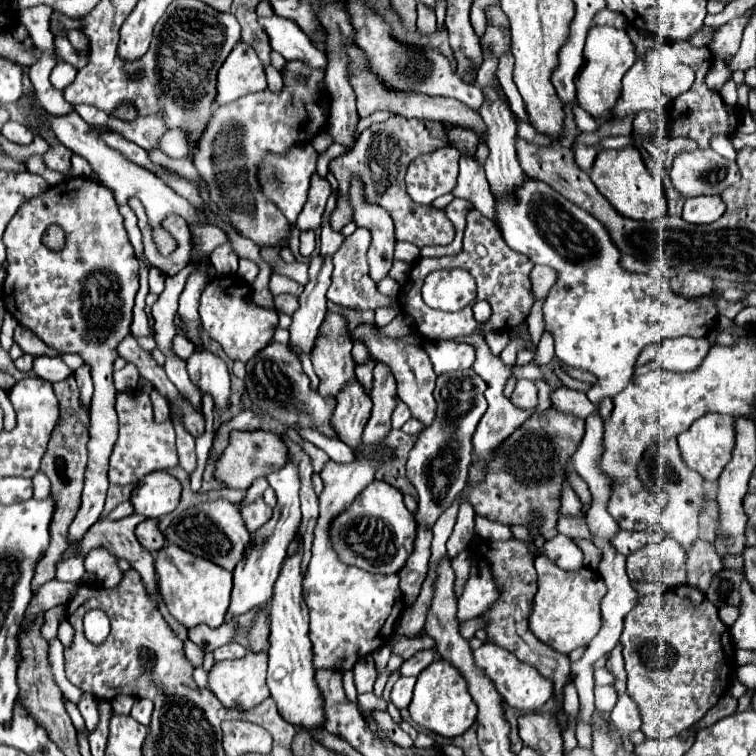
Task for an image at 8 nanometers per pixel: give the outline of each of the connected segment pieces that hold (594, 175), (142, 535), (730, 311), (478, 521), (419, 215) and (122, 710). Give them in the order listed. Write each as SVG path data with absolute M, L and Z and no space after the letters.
M634 145L622 149L602 149L598 151L594 165L590 169L590 179L594 181L596 189L610 201L610 205L630 219L658 219L666 215L666 197L660 185L656 185L644 167L644 161Z
M146 519L146 521L142 521L136 527L136 537L142 543L142 547L148 549L152 555L166 545L166 537L158 529L158 519Z
M723 297L716 300L716 307L720 315L726 315L730 319L736 317L736 313L742 309L741 303L728 303Z
M475 516L475 533L484 541L498 541L498 539L510 539L510 527L508 525L500 525L500 523L492 523L488 519Z
M394 115L382 123L374 123L366 131L360 133L354 149L350 153L344 153L330 161L330 169L338 181L342 199L338 201L330 223L334 231L340 231L346 223L350 223L350 205L348 205L348 185L352 175L360 175L366 183L366 197L372 203L378 203L386 207L392 215L394 229L396 229L396 241L408 241L416 247L426 245L448 245L454 239L454 225L448 221L442 209L434 209L432 205L418 205L410 201L404 185L406 167L414 157L420 153L430 153L434 149L440 149L446 145L444 129L438 121L426 121L426 119L406 119L402 115Z
M118 695L118 697L114 697L110 703L112 703L114 713L120 713L120 715L128 715L128 713L130 713L130 707L132 707L130 695Z

